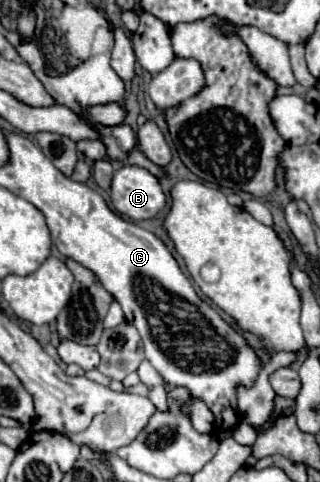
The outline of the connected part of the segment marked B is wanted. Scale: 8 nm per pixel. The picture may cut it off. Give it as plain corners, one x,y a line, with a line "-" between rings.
124,165
114,173
110,199
116,212
129,221
152,219
166,203
160,181
136,165

